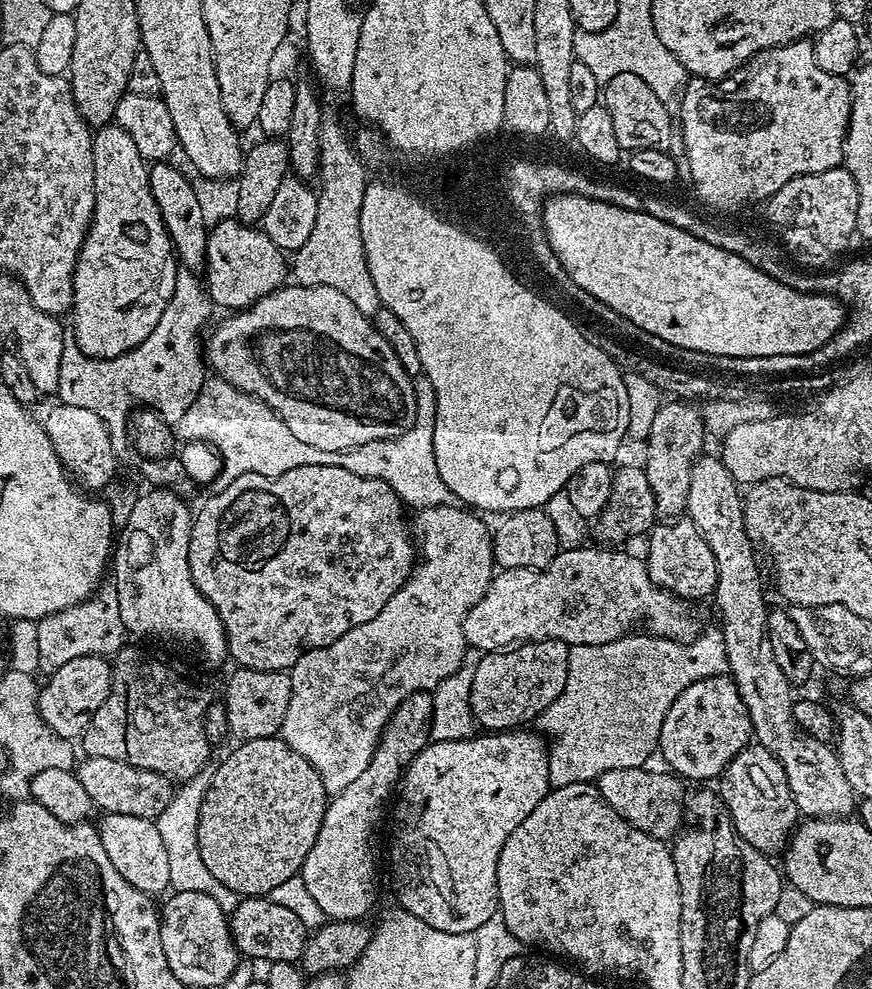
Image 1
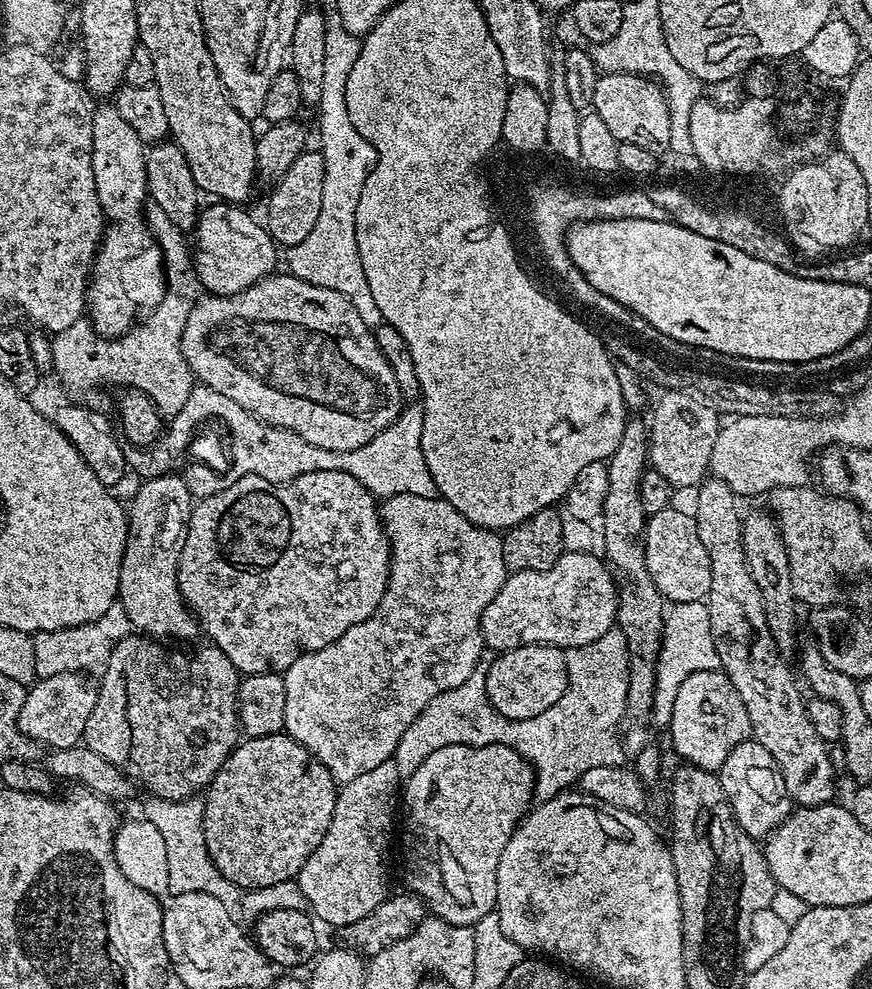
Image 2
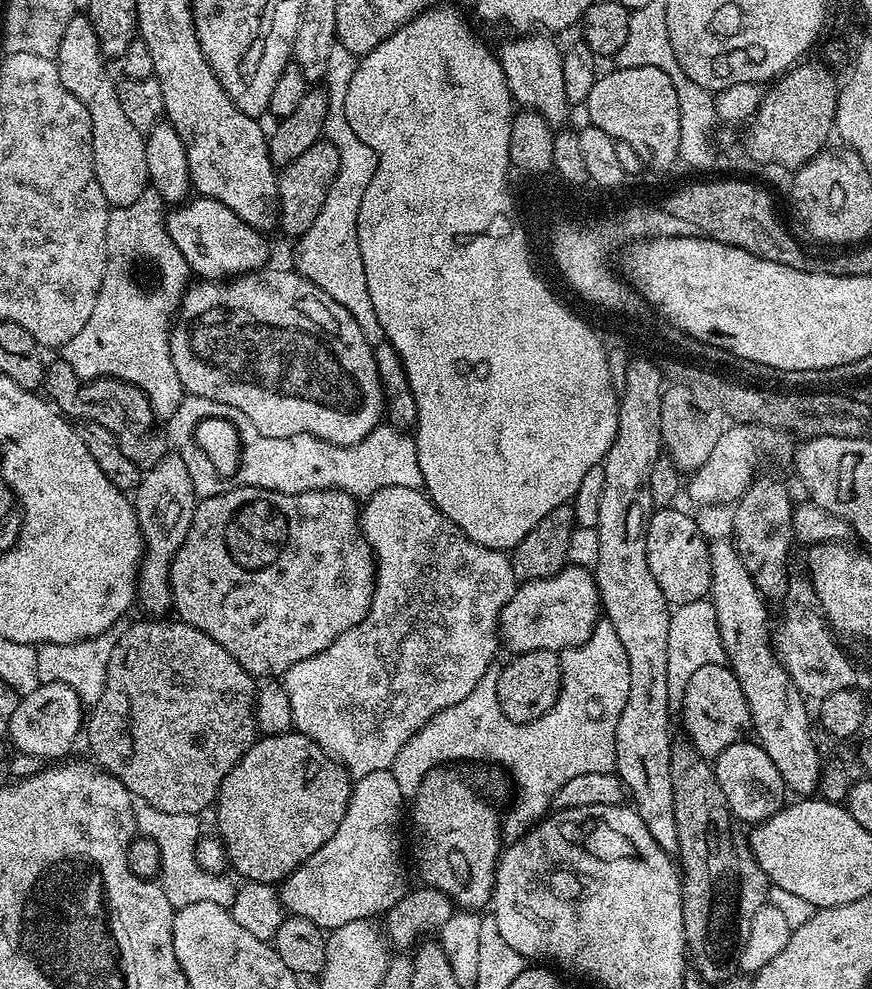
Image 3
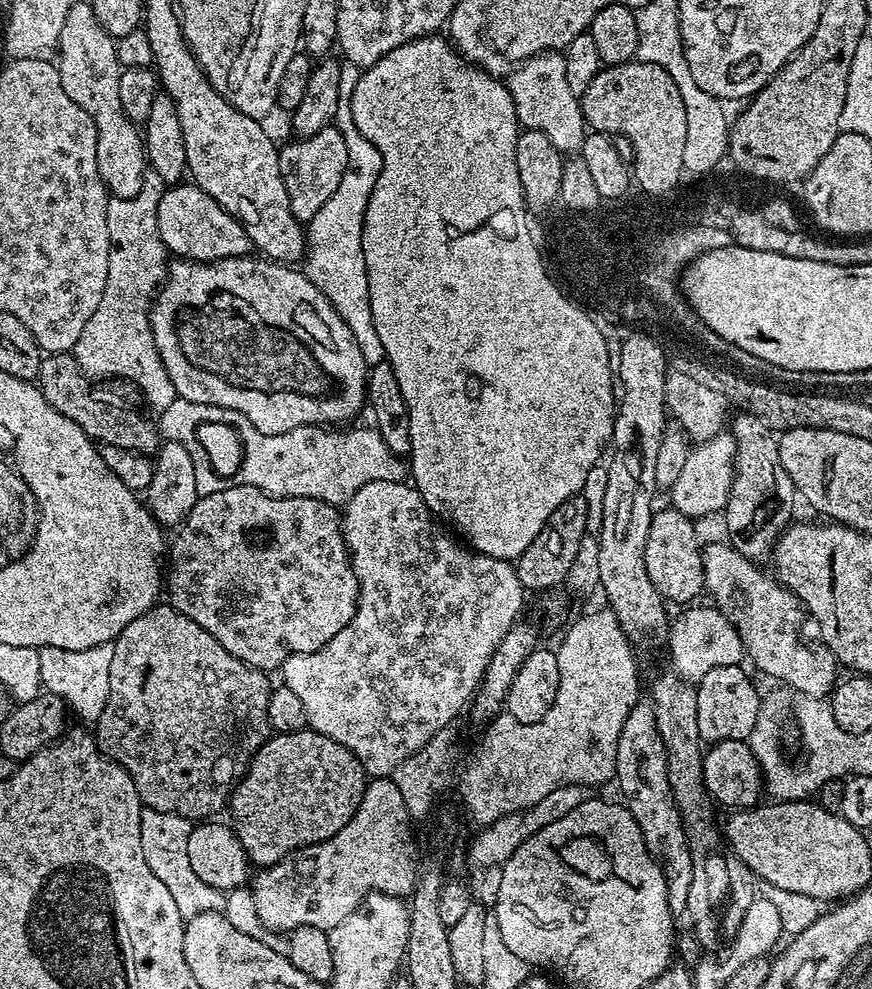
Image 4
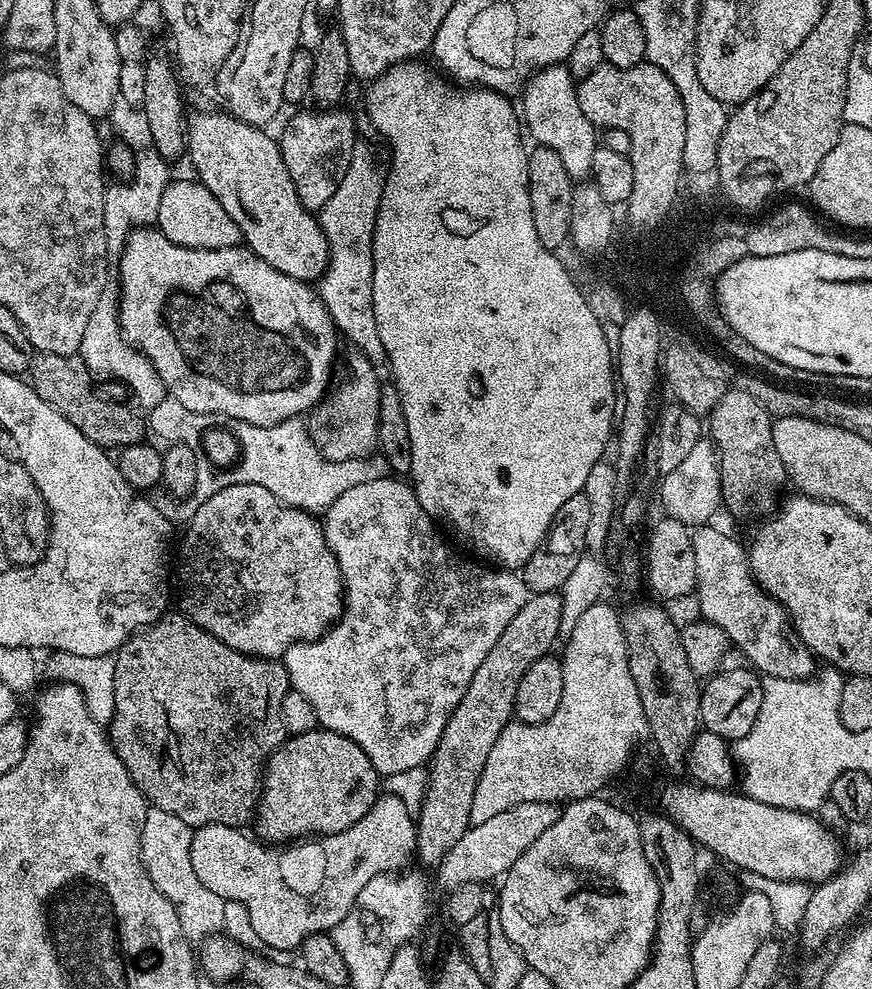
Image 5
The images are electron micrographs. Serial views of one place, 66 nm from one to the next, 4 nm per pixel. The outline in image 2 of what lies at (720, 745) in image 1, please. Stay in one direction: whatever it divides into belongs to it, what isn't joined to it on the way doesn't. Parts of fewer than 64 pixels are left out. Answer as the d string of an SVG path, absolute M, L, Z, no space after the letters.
M723 670L690 674L690 678L678 686L674 714L666 726L666 732L681 761L715 773L719 773L722 762L726 762L734 746L752 739L750 714L746 714L746 706L742 698L738 698L734 682L730 682Z

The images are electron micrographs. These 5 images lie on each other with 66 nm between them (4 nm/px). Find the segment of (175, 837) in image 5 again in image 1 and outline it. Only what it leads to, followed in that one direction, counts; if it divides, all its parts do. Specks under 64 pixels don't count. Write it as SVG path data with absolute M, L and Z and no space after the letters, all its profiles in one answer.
M209 755L207 762L199 768L198 773L188 776L181 783L183 785L181 787L179 785L175 789L169 805L162 810L162 814L156 817L155 824L168 857L170 888L180 893L207 894L218 902L224 913L230 914L237 908L240 897L229 887L223 886L222 882L219 882L218 878L215 878L214 874L206 869L198 851L197 840L198 813L201 810L202 798L211 783L214 782L214 776L218 774L218 766L221 765L221 762L222 758L219 755Z

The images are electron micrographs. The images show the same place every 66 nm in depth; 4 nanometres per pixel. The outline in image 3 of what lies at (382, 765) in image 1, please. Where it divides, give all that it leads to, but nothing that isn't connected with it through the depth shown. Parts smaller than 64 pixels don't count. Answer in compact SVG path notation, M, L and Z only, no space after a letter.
M383 768L374 774L366 774L355 781L350 802L334 838L319 848L302 866L298 866L279 885L278 897L281 905L291 915L301 916L314 922L319 928L331 930L346 926L346 922L376 918L388 913L409 891L410 885L404 877L404 856L400 853L400 819L406 816L406 798L398 786L394 774Z

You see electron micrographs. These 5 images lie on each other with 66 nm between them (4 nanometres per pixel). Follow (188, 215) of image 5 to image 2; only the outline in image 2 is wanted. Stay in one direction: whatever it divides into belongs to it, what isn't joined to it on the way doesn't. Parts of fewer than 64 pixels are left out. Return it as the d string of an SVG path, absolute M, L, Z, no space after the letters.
M212 202L201 211L196 221L194 259L198 278L205 293L213 296L233 296L273 275L276 268L278 246L272 241L267 227L260 224L245 209L227 202Z

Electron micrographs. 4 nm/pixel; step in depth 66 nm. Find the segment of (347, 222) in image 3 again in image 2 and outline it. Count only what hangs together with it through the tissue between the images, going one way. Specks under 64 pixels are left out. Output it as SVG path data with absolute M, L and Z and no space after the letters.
M332 14L327 17L326 58L322 73L322 98L318 105L320 112L320 144L318 151L324 155L324 178L322 180L322 211L318 213L318 222L314 230L306 234L298 246L287 249L287 271L302 282L334 290L358 310L358 318L366 326L375 330L384 323L382 310L378 310L374 297L370 294L370 285L366 283L366 273L362 270L362 258L358 254L356 237L356 219L358 198L362 198L362 186L376 165L376 151L350 122L350 113L346 110L346 78L354 70L354 62L360 57L361 37L350 34L342 26L340 17Z

